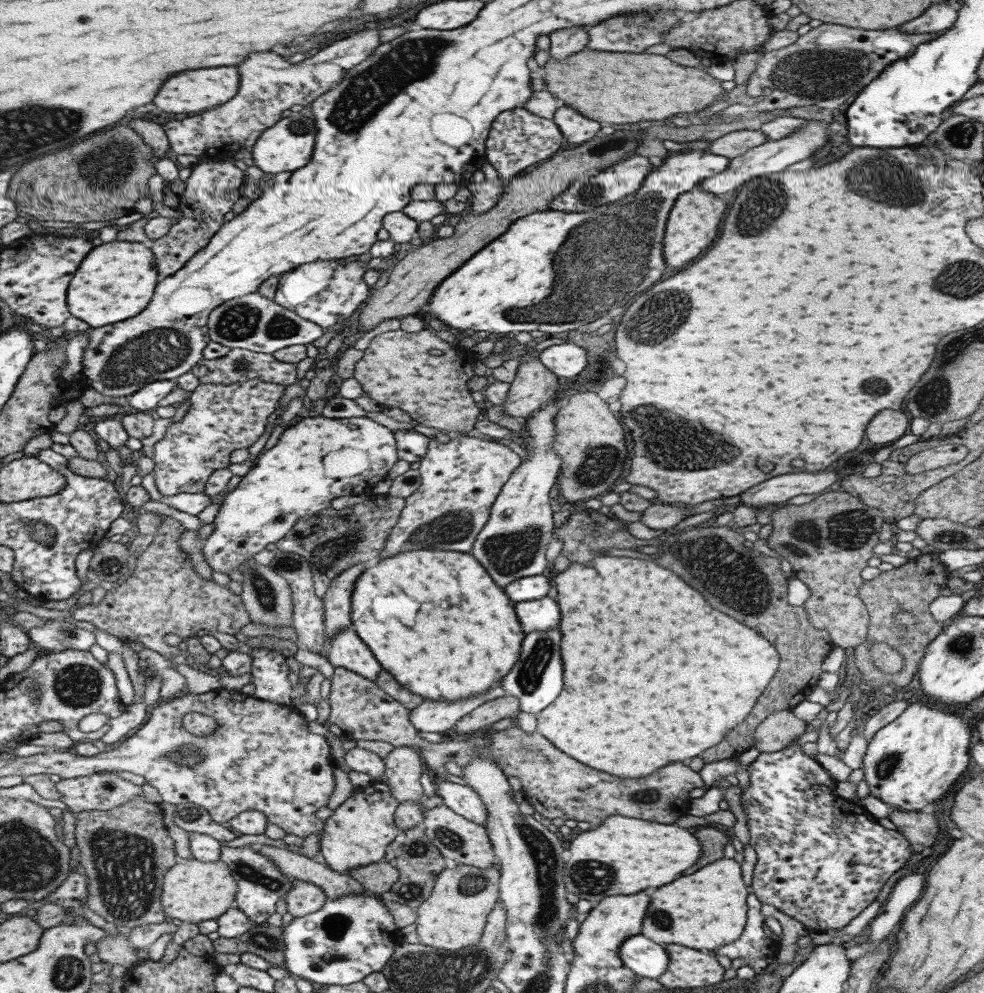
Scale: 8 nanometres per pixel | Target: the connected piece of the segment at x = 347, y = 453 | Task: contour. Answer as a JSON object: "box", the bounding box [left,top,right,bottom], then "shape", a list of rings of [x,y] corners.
{"box":[201,414,398,574],"shape":[[[319,414],[317,416],[306,416],[305,418],[301,418],[300,421],[295,422],[295,424],[289,424],[285,427],[285,430],[283,430],[275,445],[271,446],[268,450],[264,450],[264,452],[258,456],[255,465],[241,477],[237,486],[219,500],[219,509],[217,510],[217,514],[215,514],[212,522],[213,532],[211,535],[208,535],[207,538],[203,539],[203,545],[201,545],[201,552],[203,554],[203,558],[205,558],[205,562],[207,562],[209,568],[211,570],[215,570],[215,572],[229,574],[229,572],[233,572],[235,569],[241,571],[241,567],[245,561],[249,560],[249,558],[253,558],[253,554],[257,554],[259,550],[263,550],[267,544],[271,544],[271,542],[275,543],[279,539],[283,538],[299,518],[311,516],[311,514],[315,514],[315,512],[319,512],[319,510],[327,508],[334,498],[347,497],[349,494],[359,494],[369,491],[376,482],[386,478],[387,472],[389,472],[395,462],[398,461],[396,450],[397,448],[393,432],[365,416],[326,418]]]}

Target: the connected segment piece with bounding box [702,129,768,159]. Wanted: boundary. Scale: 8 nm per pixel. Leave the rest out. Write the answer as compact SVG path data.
M741 129L712 140L707 145L707 148L702 150L730 159L747 152L747 150L754 146L763 144L767 140L765 134L759 129Z

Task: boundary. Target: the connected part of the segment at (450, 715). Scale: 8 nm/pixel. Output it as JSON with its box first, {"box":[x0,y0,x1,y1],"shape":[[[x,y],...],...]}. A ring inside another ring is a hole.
{"box":[408,684,508,732],"shape":[[[500,684],[493,686],[481,696],[469,698],[469,700],[458,700],[455,702],[437,702],[424,700],[421,704],[410,709],[408,713],[409,722],[418,732],[445,732],[457,723],[459,718],[477,708],[480,704],[488,700],[499,698],[499,696],[508,696],[507,690]]]}

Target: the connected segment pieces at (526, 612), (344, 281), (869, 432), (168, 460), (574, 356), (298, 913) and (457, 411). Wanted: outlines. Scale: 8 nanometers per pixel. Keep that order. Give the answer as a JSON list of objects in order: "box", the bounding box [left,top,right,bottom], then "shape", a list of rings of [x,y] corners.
[{"box":[515,596,559,634],"shape":[[[543,596],[538,600],[517,602],[515,604],[515,615],[517,615],[523,634],[547,630],[547,628],[553,628],[559,622],[557,604],[549,596]]]},{"box":[273,258,371,330],"shape":[[[343,258],[330,261],[313,261],[295,267],[278,276],[278,285],[273,293],[273,302],[294,312],[300,318],[309,320],[325,330],[334,324],[343,324],[371,294],[371,288],[362,279],[367,272],[367,263],[353,260],[345,262]]]},{"box":[865,410,909,444],"shape":[[[881,410],[865,428],[865,438],[875,444],[892,444],[908,432],[909,418],[903,412]]]},{"box":[152,379,283,496],"shape":[[[256,379],[231,385],[199,384],[190,393],[191,404],[181,420],[169,423],[163,437],[153,444],[152,474],[157,491],[163,496],[202,492],[213,470],[228,468],[232,450],[249,448],[263,434],[267,416],[283,391],[283,386]]]},{"box":[539,342,587,378],"shape":[[[566,342],[547,346],[539,356],[539,363],[558,377],[571,378],[587,365],[585,350]]]},{"box":[285,880,328,917],"shape":[[[292,880],[291,889],[285,893],[286,912],[293,917],[302,917],[321,908],[328,899],[323,890],[309,882]]]},{"box":[353,330,480,432],"shape":[[[391,330],[377,334],[362,351],[362,358],[354,365],[353,377],[361,385],[363,393],[379,406],[394,406],[406,412],[421,426],[429,426],[446,432],[467,432],[474,427],[480,409],[475,406],[465,382],[474,375],[469,368],[472,358],[467,350],[458,350],[446,344],[429,330],[407,334],[403,330]]]}]

